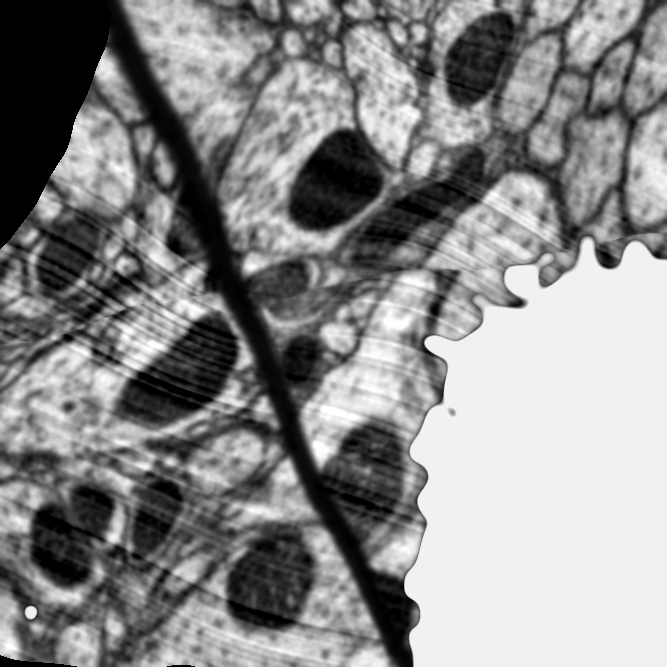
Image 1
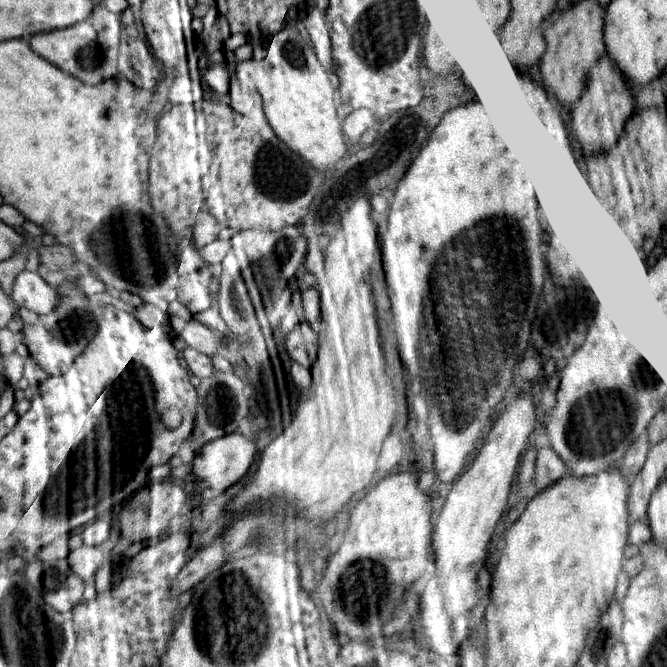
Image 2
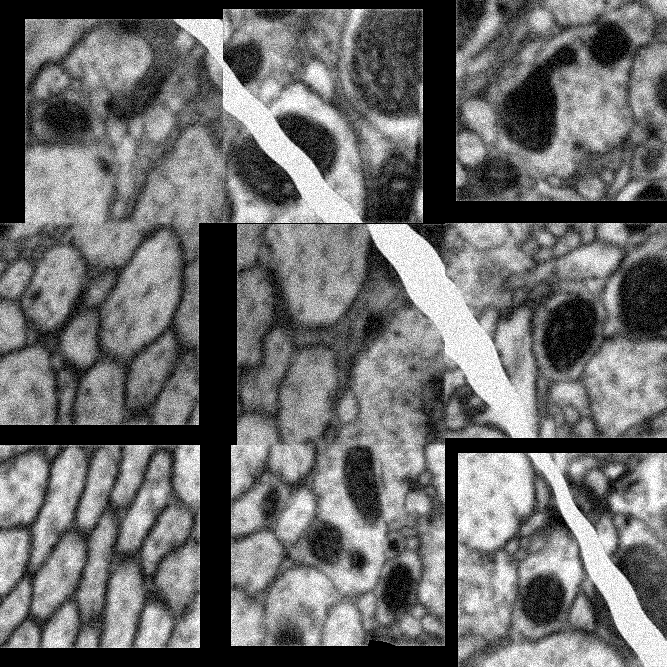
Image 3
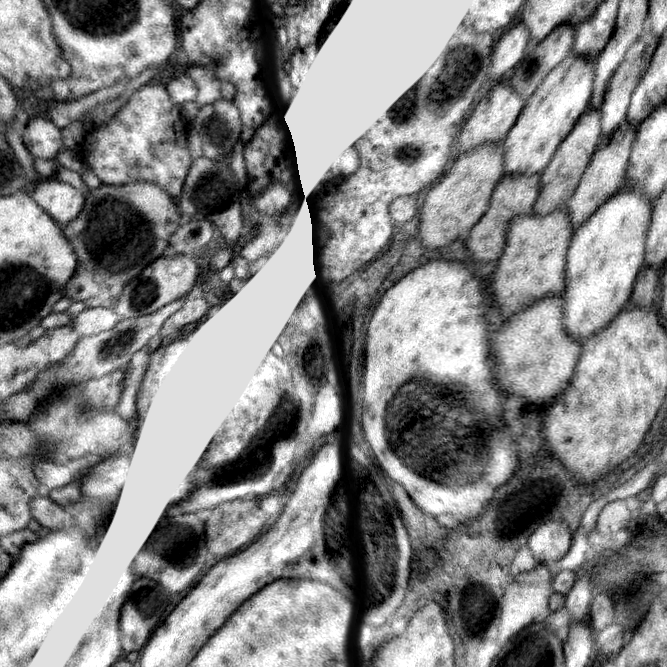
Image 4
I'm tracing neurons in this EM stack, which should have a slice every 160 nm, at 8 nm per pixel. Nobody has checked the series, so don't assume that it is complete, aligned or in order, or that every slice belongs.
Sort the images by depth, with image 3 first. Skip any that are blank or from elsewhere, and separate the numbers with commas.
3, 4, 1, 2

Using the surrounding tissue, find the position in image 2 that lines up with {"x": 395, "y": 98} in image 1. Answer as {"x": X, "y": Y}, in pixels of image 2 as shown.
{"x": 303, "y": 93}

